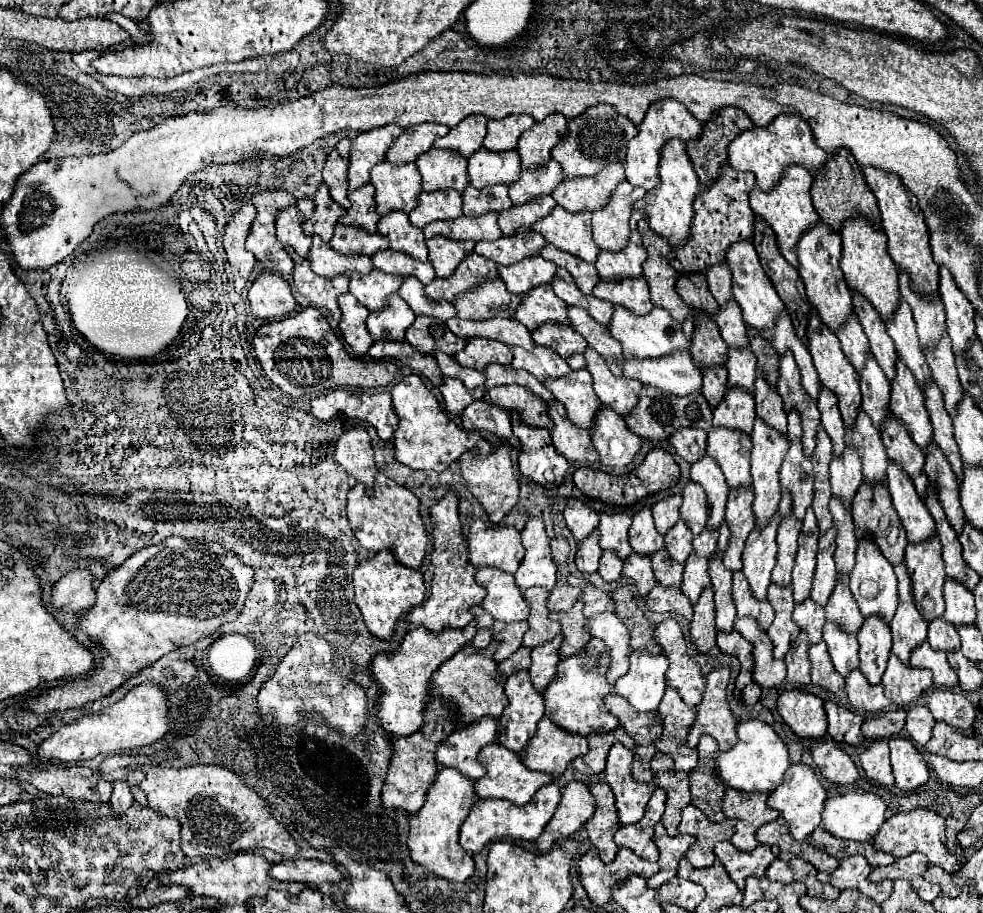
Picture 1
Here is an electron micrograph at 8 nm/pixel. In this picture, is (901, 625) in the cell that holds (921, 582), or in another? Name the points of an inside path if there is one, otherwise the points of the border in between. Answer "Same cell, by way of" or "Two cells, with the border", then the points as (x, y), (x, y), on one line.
Two cells, with the border (905, 563), (908, 576), (910, 576), (912, 581), (914, 604), (922, 618), (929, 623)

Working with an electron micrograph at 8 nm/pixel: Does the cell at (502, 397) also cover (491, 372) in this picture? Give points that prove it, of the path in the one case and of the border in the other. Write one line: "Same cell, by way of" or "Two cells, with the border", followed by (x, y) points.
Two cells, with the border (487, 389), (518, 385), (528, 388), (528, 390), (531, 390), (538, 398), (541, 398), (549, 405)

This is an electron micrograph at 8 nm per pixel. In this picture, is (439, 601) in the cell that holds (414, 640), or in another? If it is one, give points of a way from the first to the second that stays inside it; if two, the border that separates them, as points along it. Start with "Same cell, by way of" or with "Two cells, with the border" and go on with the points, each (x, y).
Two cells, with the border (412, 627), (421, 626), (426, 628), (429, 633), (438, 635), (448, 628), (465, 628), (473, 621)

